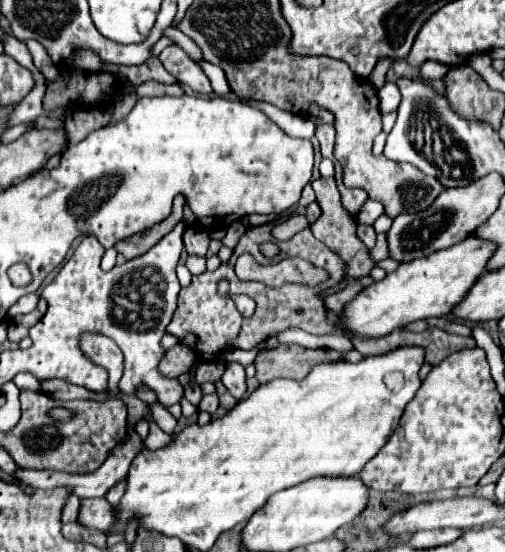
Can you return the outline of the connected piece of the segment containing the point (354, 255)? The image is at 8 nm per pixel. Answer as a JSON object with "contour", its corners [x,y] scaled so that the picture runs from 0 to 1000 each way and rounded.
{"contour":[[[648,321],[648,324],[628,324],[616,332],[616,339],[624,342],[628,350],[628,368],[636,371],[636,393],[616,408],[616,418],[620,426],[640,437],[648,447],[659,447],[675,466],[679,473],[687,476],[687,502],[723,502],[735,495],[735,487],[747,480],[739,469],[735,469],[735,458],[731,451],[723,447],[723,440],[707,429],[707,400],[683,386],[683,379],[675,375],[675,353],[667,346],[667,335],[663,335],[663,324],[659,321]]]}

